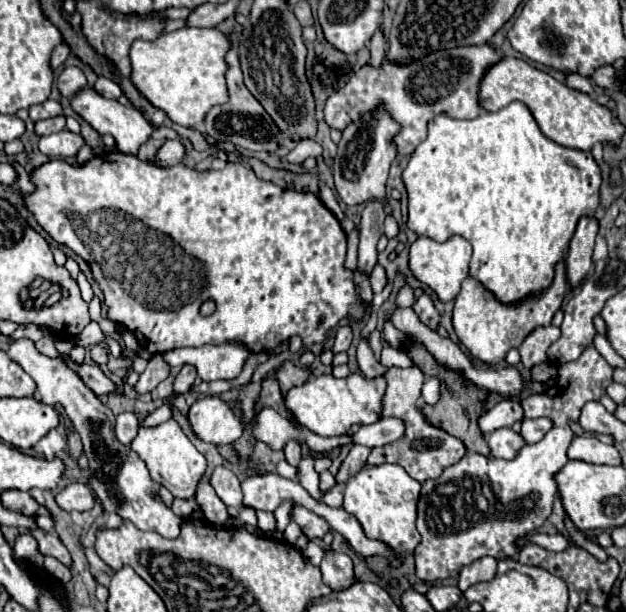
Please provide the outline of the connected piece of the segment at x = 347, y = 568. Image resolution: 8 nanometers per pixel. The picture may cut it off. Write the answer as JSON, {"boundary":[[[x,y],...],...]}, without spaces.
{"boundary":[[[327,551],[319,569],[323,573],[323,581],[333,591],[343,591],[343,589],[351,587],[357,581],[355,573],[353,573],[353,561],[347,553]]]}

